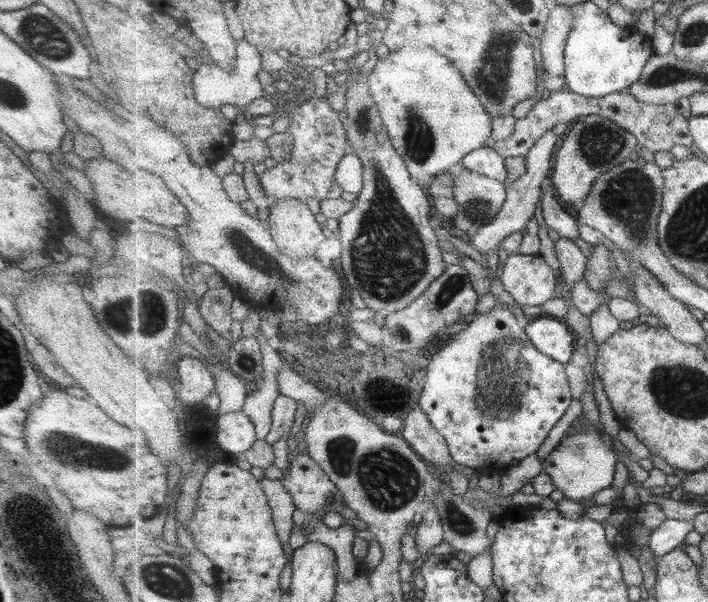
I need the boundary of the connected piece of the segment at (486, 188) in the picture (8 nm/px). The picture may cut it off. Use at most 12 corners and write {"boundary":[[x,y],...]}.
{"boundary":[[467,168],[455,175],[455,227],[470,237],[495,221],[506,184]]}

